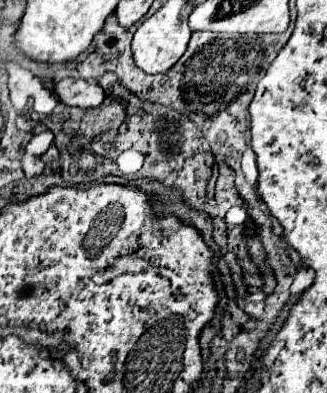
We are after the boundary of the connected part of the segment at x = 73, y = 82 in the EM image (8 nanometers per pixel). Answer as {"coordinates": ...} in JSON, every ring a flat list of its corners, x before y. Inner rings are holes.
{"coordinates":[[64,78,60,82,54,82,52,90,58,96,58,100,66,106,96,108,104,102,104,90,98,84,90,84,86,80]]}

